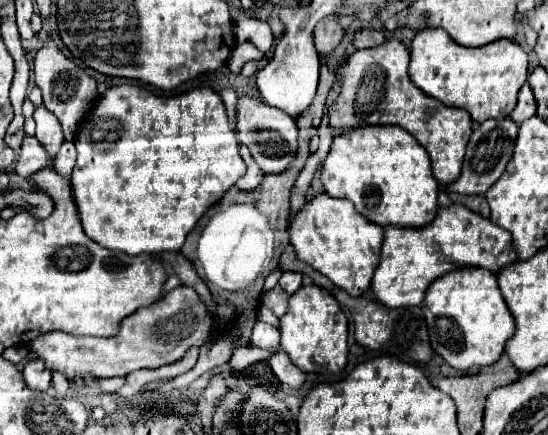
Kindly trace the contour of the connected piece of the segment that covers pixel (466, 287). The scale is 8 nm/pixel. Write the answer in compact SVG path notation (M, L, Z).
M457 267L449 275L439 277L425 293L423 313L431 347L459 371L495 363L503 353L505 341L515 331L515 321L501 297L495 275L481 267Z

